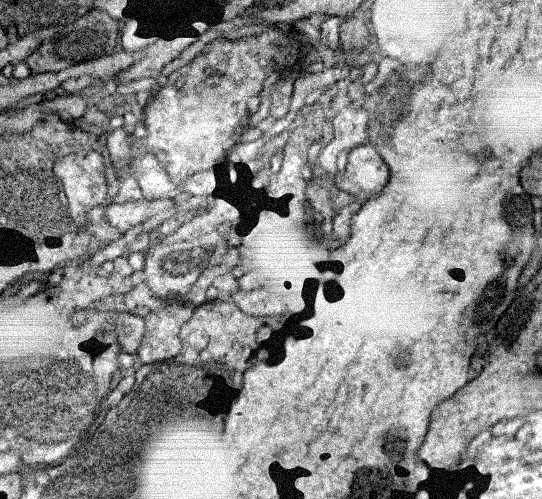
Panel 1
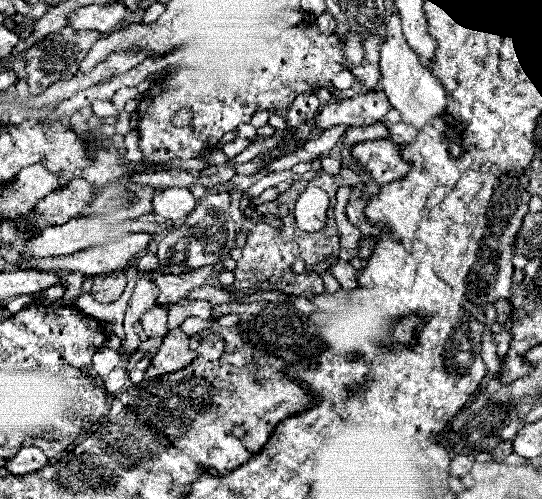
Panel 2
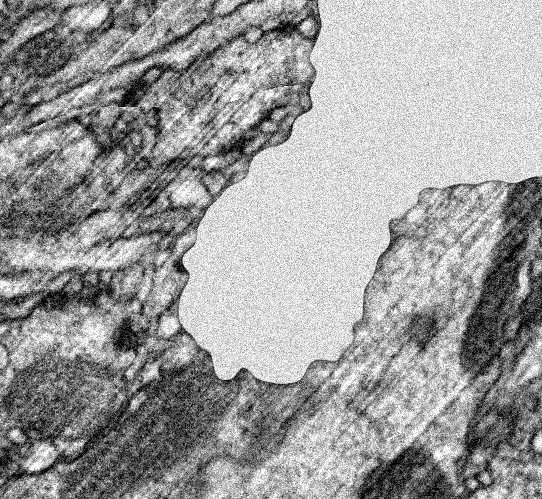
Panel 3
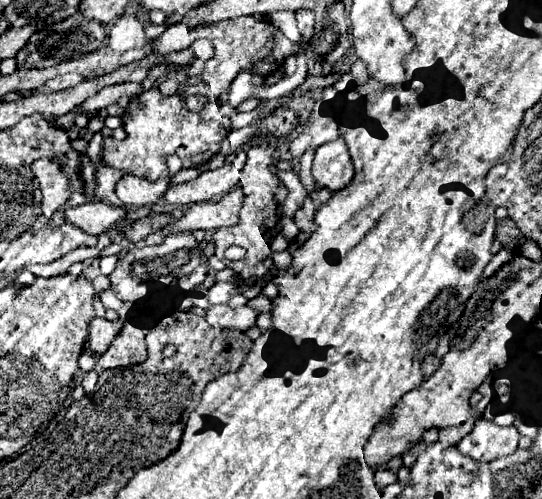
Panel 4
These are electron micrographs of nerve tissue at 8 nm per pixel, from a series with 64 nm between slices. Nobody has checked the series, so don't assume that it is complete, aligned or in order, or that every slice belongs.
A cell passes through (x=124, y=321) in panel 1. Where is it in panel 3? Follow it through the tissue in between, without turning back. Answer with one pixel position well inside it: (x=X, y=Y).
(x=171, y=323)

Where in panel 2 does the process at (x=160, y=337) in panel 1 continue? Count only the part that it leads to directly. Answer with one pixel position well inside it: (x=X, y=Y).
(x=174, y=355)

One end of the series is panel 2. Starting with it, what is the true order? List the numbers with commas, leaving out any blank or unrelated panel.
2, 3, 4, 1

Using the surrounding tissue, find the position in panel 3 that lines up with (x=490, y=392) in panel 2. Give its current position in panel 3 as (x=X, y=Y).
(x=507, y=390)

